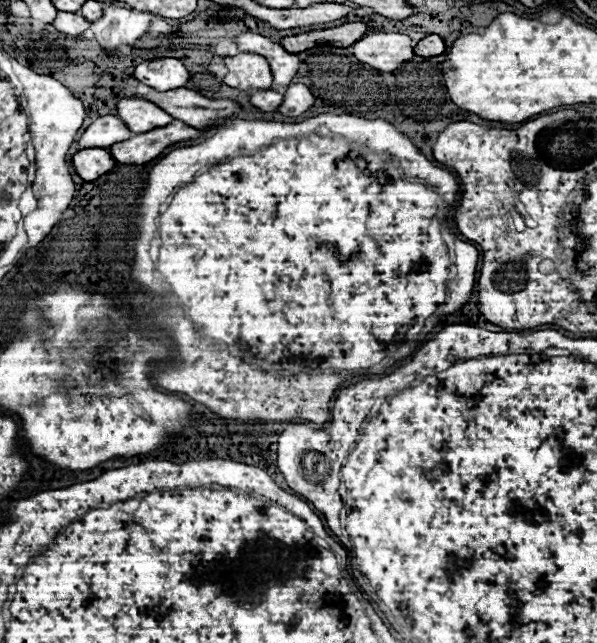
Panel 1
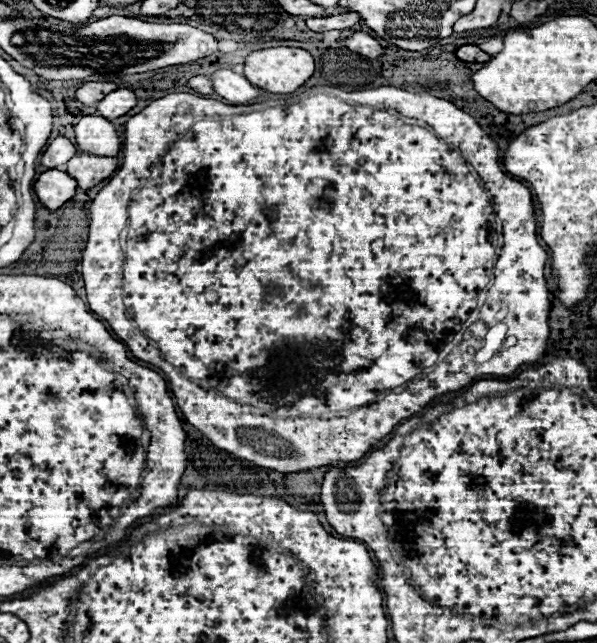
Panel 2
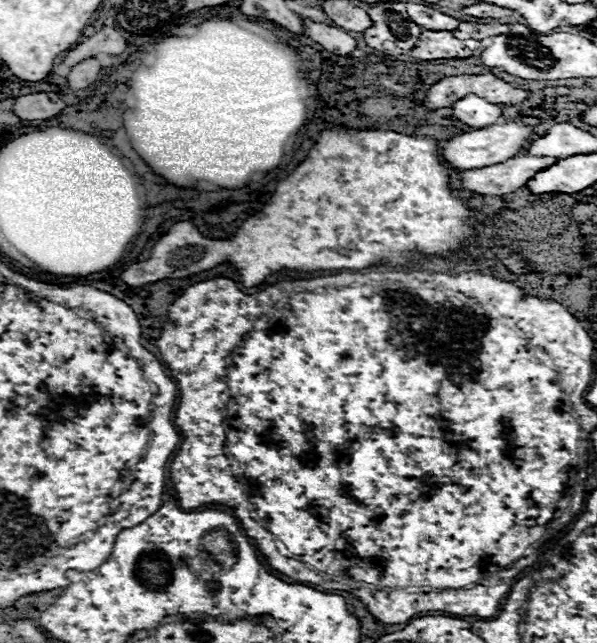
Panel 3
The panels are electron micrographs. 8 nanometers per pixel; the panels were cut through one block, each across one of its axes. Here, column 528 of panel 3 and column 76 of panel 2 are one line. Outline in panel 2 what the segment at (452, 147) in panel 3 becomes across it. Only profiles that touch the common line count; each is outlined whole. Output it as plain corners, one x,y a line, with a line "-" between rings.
98,114
82,116
76,124
76,144
80,150
96,156
118,156
122,150
116,126

